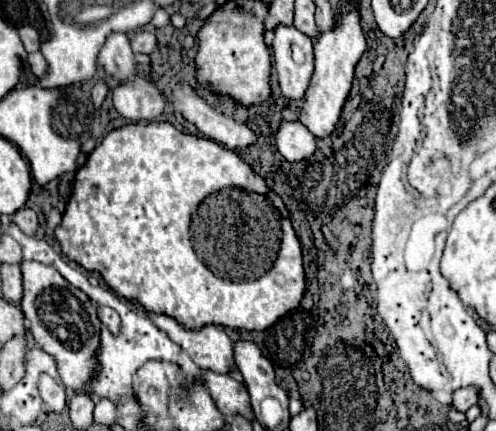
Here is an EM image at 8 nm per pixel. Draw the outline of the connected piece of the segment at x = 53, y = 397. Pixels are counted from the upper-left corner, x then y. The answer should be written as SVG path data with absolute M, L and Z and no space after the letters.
M40 375L40 397L44 399L44 403L48 405L50 411L60 413L66 409L66 395L64 395L64 387L60 387L50 375Z

